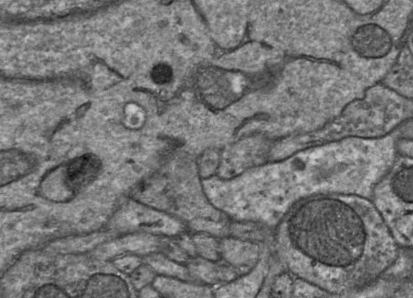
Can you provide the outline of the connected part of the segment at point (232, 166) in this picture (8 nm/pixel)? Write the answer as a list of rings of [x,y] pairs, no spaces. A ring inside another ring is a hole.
[[[262,134],[241,138],[220,150],[220,162],[216,175],[228,180],[245,170],[268,163],[268,153],[273,140]]]

